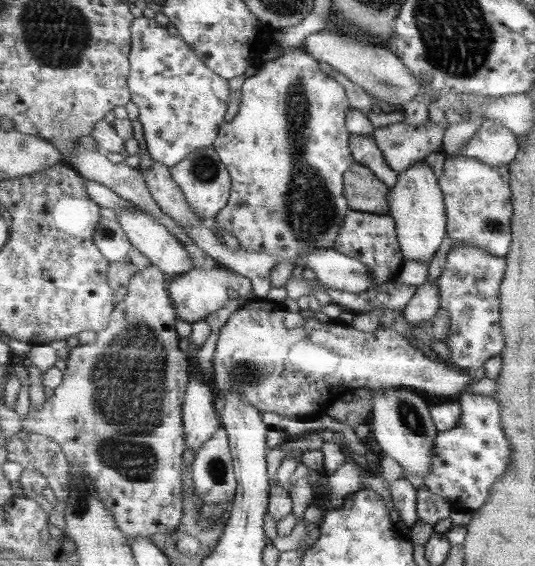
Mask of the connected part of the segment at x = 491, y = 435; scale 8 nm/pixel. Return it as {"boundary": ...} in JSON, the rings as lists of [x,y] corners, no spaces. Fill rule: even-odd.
{"boundary":[[[468,393],[460,396],[458,402],[463,408],[463,418],[458,422],[458,427],[450,431],[438,432],[435,462],[431,466],[431,472],[424,480],[424,486],[433,493],[446,498],[454,508],[475,512],[484,506],[491,495],[491,484],[506,472],[511,459],[512,443],[508,441],[508,434],[504,433],[504,422],[501,417],[502,405],[494,396]]]}

